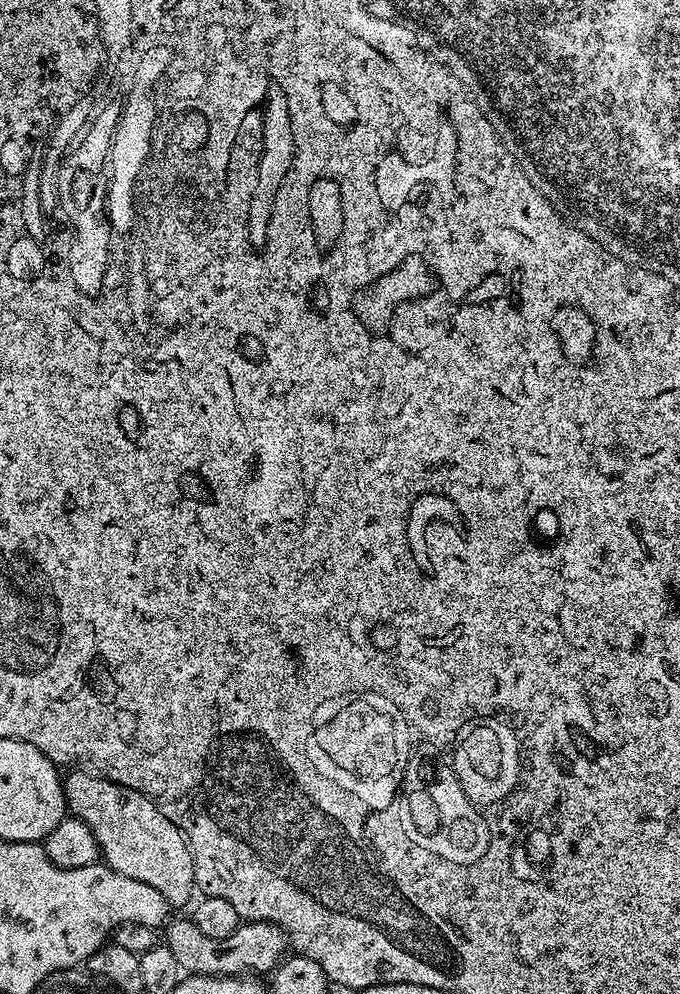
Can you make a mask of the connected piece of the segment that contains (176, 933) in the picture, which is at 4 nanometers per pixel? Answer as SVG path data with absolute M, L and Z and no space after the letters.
M169 919L162 929L163 939L172 950L180 969L187 975L198 976L240 976L271 973L283 959L288 944L283 932L274 924L264 920L253 920L241 923L230 938L206 938L202 930L198 930L195 919Z

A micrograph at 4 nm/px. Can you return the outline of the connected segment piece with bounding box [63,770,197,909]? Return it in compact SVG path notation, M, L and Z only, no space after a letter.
M91 770L80 771L84 772L72 772L69 776L67 773L63 777L64 797L68 812L90 826L103 863L118 874L126 874L126 878L138 878L138 882L154 886L173 909L182 907L188 899L191 901L192 892L197 891L194 862L188 839L180 828L148 796L138 794L138 790L110 782Z

